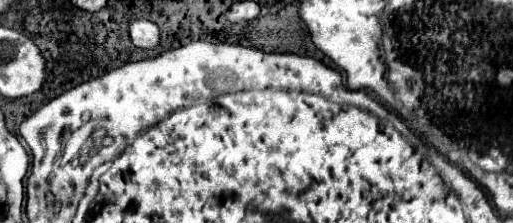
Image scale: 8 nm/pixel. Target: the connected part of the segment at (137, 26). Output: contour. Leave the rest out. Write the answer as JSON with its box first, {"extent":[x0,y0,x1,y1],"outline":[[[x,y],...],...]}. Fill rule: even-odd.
{"extent":[129,19,161,51],"outline":[[[145,19],[133,21],[131,27],[129,27],[129,35],[131,35],[133,45],[139,47],[139,49],[143,49],[143,51],[155,49],[159,45],[159,41],[161,41],[157,25],[151,23],[151,21],[145,21]]]}

